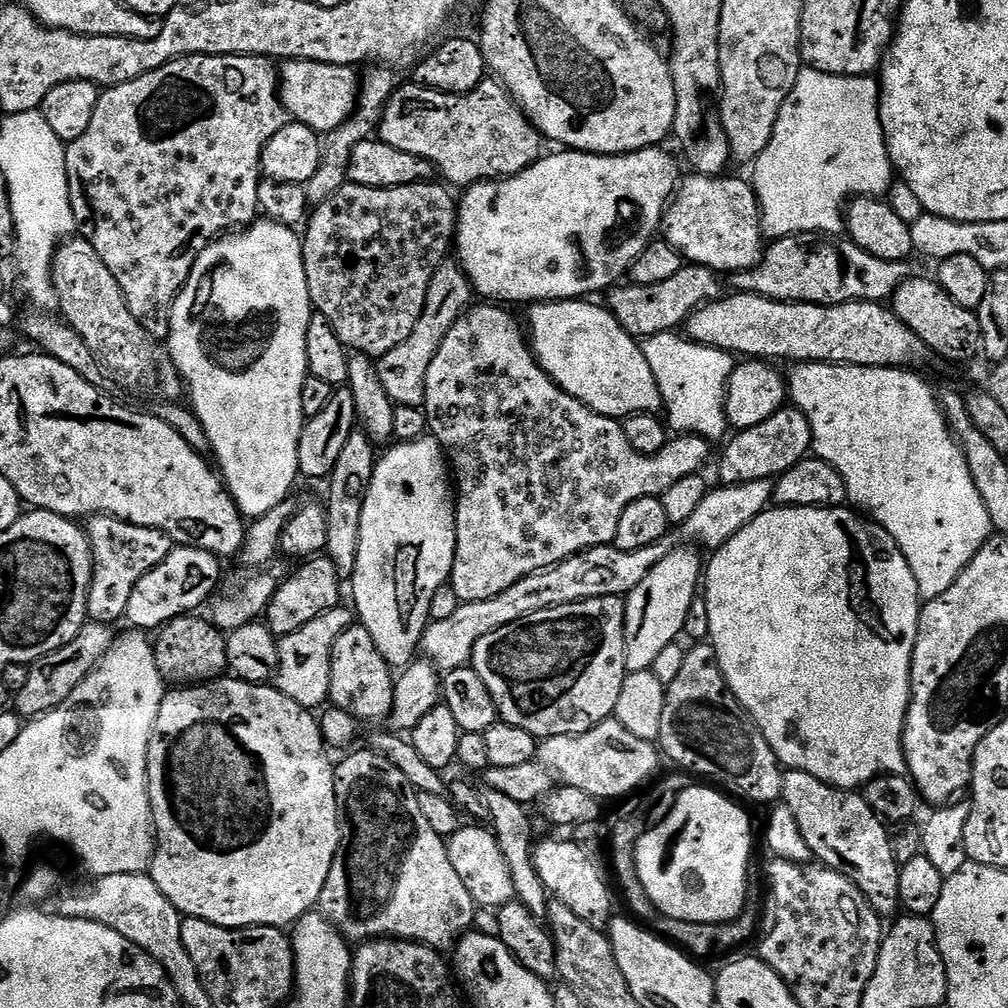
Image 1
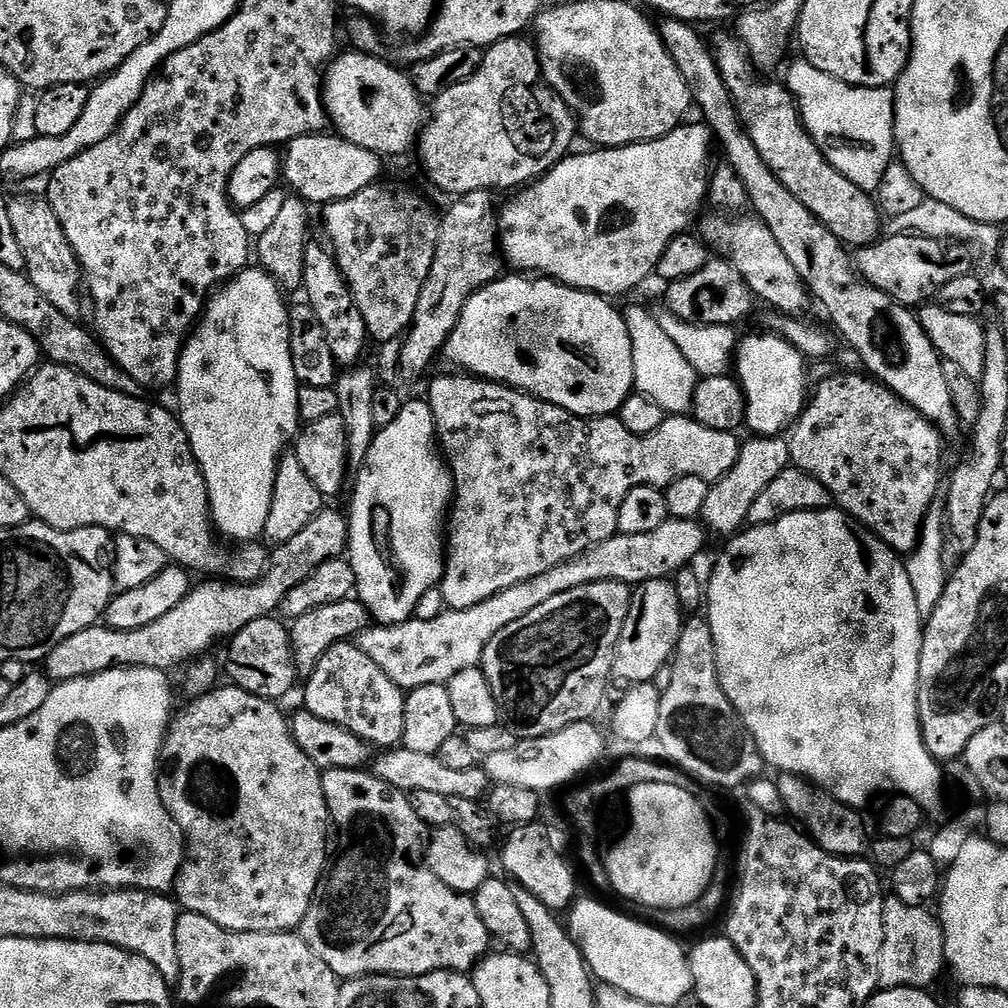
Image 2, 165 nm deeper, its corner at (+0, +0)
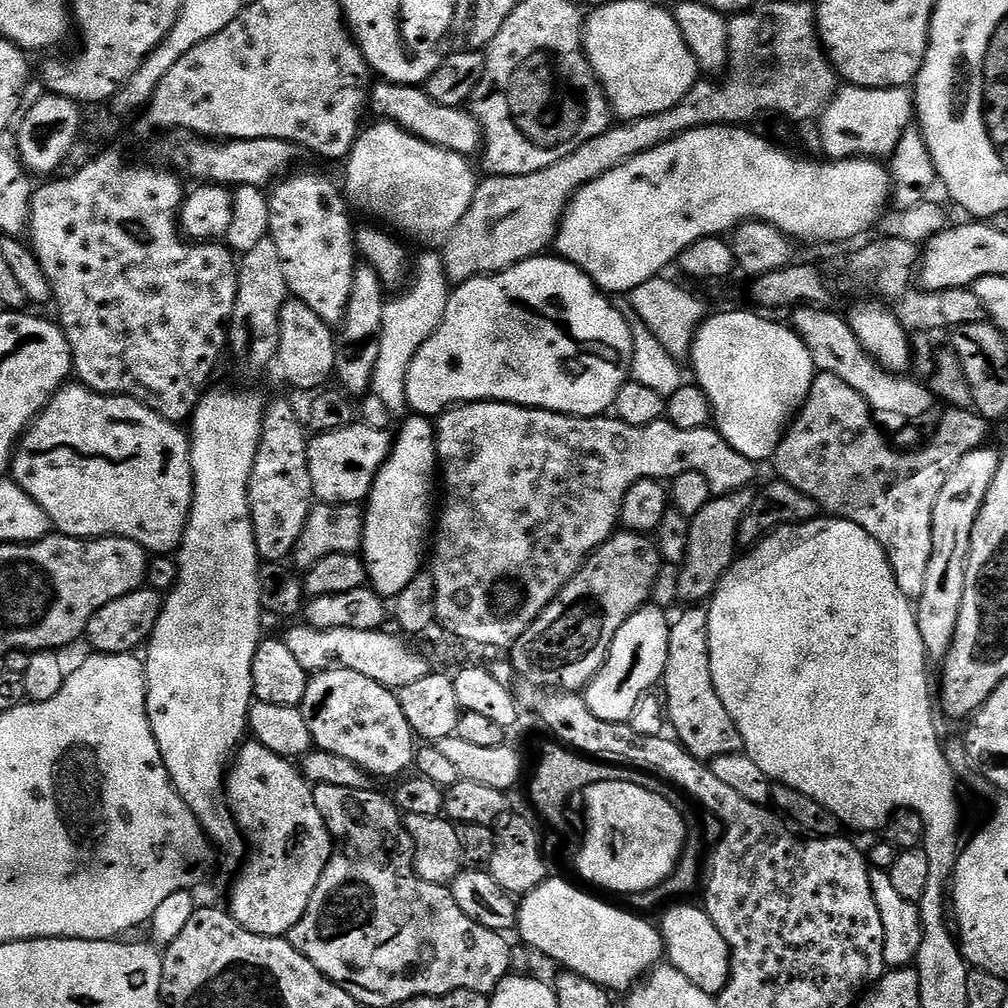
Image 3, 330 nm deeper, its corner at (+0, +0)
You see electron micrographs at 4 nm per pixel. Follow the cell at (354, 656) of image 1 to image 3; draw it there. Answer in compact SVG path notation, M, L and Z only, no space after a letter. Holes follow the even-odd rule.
M338 667L309 675L304 700L298 707L306 718L313 745L319 751L350 758L350 762L374 778L400 778L407 768L413 767L418 737L410 722L406 722L406 714L402 714L399 695L374 682L374 678L358 674L358 670Z

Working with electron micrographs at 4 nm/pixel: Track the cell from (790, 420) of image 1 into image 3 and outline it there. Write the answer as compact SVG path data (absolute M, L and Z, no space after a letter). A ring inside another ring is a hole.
M751 487L740 492L731 492L725 496L713 498L698 514L690 520L690 546L686 550L684 563L679 565L680 577L676 580L676 592L688 606L700 606L711 601L716 593L716 587L728 572L733 560L738 556L738 541L740 538L740 523L750 510L754 499Z

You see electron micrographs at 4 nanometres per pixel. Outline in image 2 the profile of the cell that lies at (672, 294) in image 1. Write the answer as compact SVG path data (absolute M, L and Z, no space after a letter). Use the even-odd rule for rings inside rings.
M723 258L709 259L708 264L702 270L698 270L698 274L668 284L666 290L668 290L667 311L673 312L679 320L691 324L736 326L743 316L751 314L752 304L754 305L750 286L746 286L742 274L738 274L738 270L734 270L734 266Z

